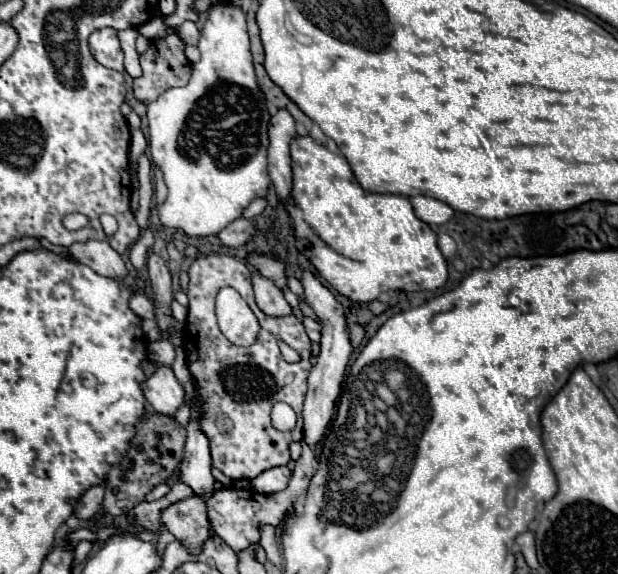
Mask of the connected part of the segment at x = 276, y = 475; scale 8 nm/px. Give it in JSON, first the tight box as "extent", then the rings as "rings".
{"extent":[251,466,291,494],"rings":[[[277,466],[277,468],[265,470],[263,474],[259,474],[259,478],[251,482],[251,486],[259,494],[277,494],[287,488],[289,478],[291,478],[291,470],[287,466]]]}

